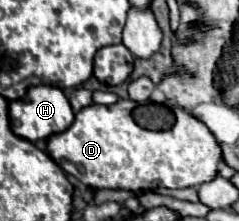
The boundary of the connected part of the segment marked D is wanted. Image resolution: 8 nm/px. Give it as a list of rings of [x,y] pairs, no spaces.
[[[119,99],[113,105],[93,103],[83,107],[69,129],[47,139],[47,153],[65,173],[91,189],[181,189],[199,187],[201,183],[215,179],[221,149],[205,123],[181,107],[171,107],[175,113],[171,129],[151,131],[135,123],[135,107],[137,103],[131,99]]]

